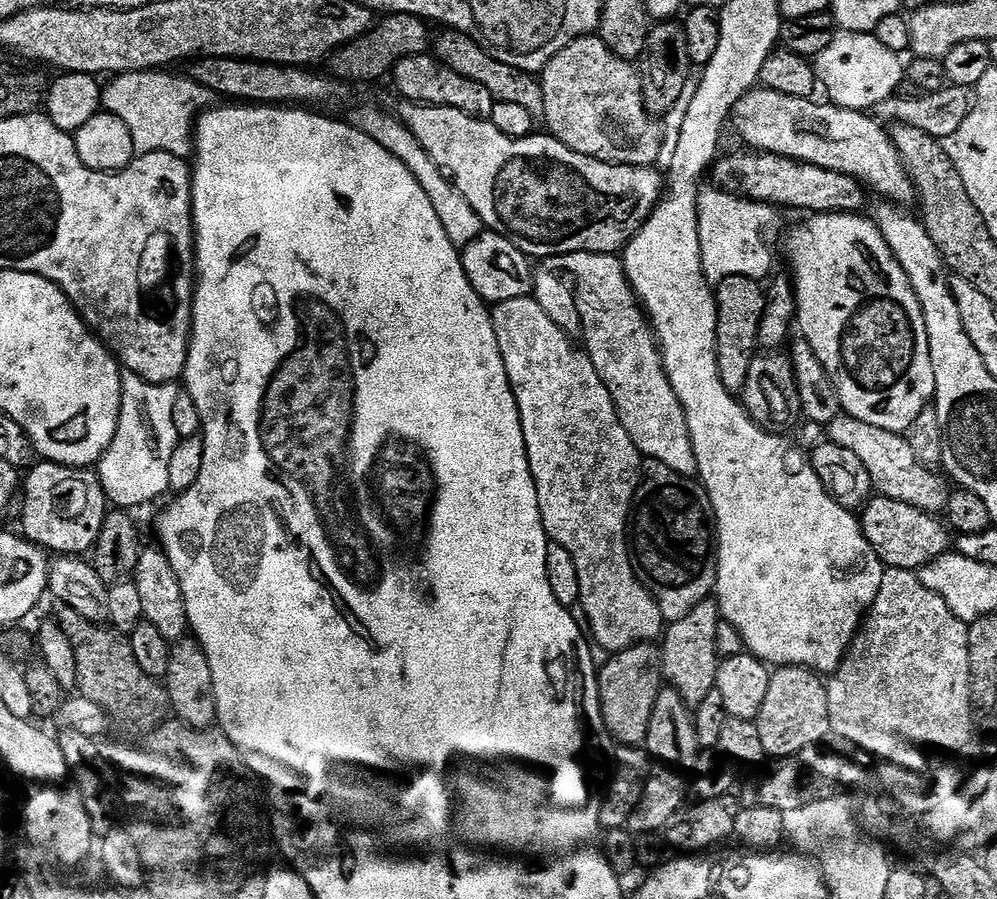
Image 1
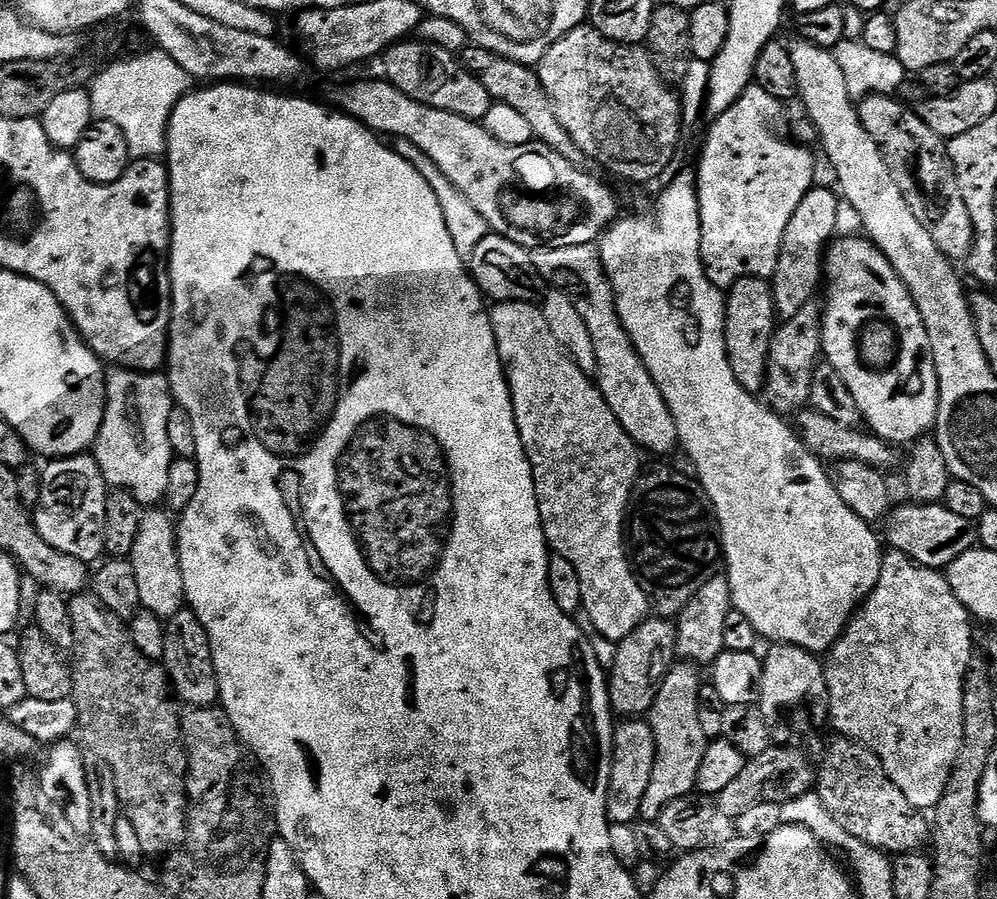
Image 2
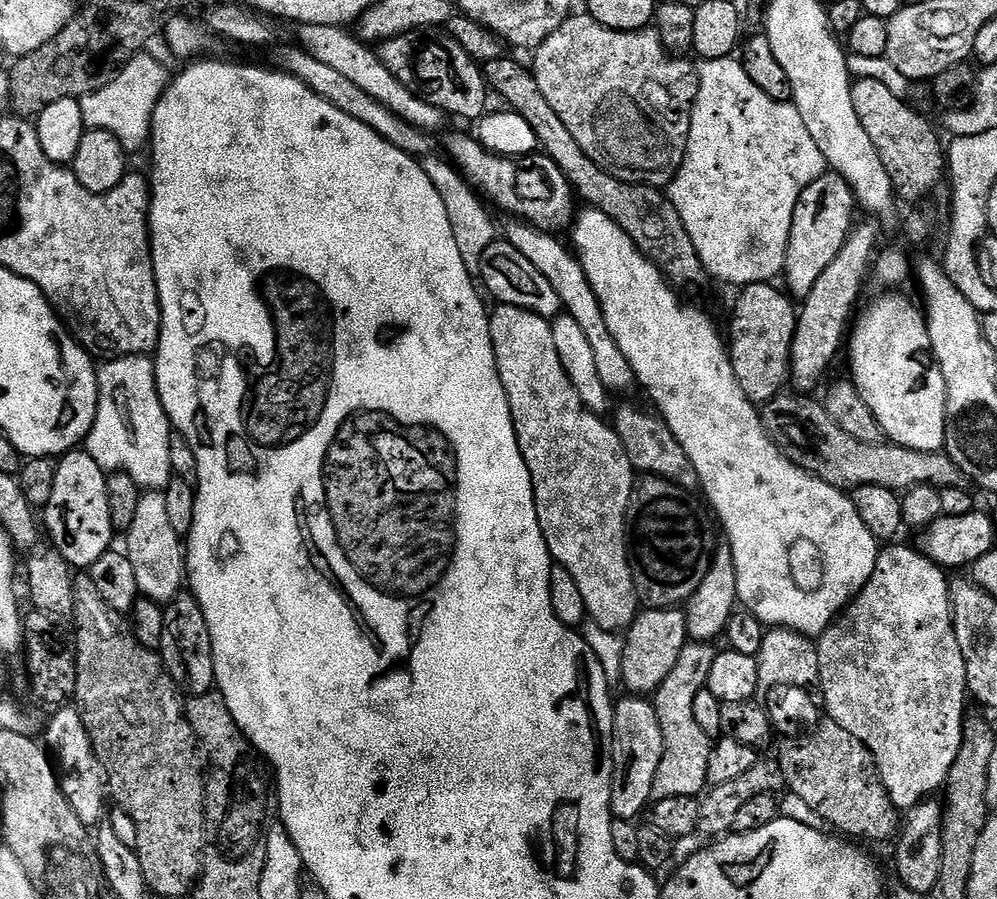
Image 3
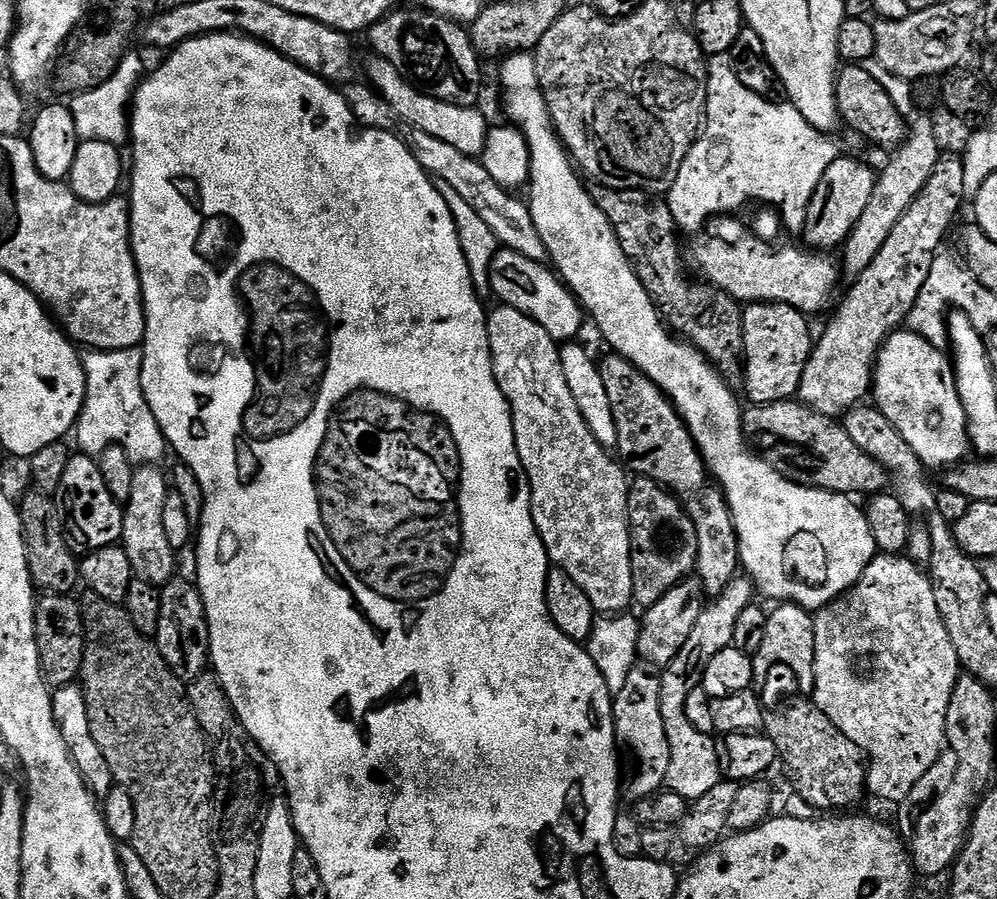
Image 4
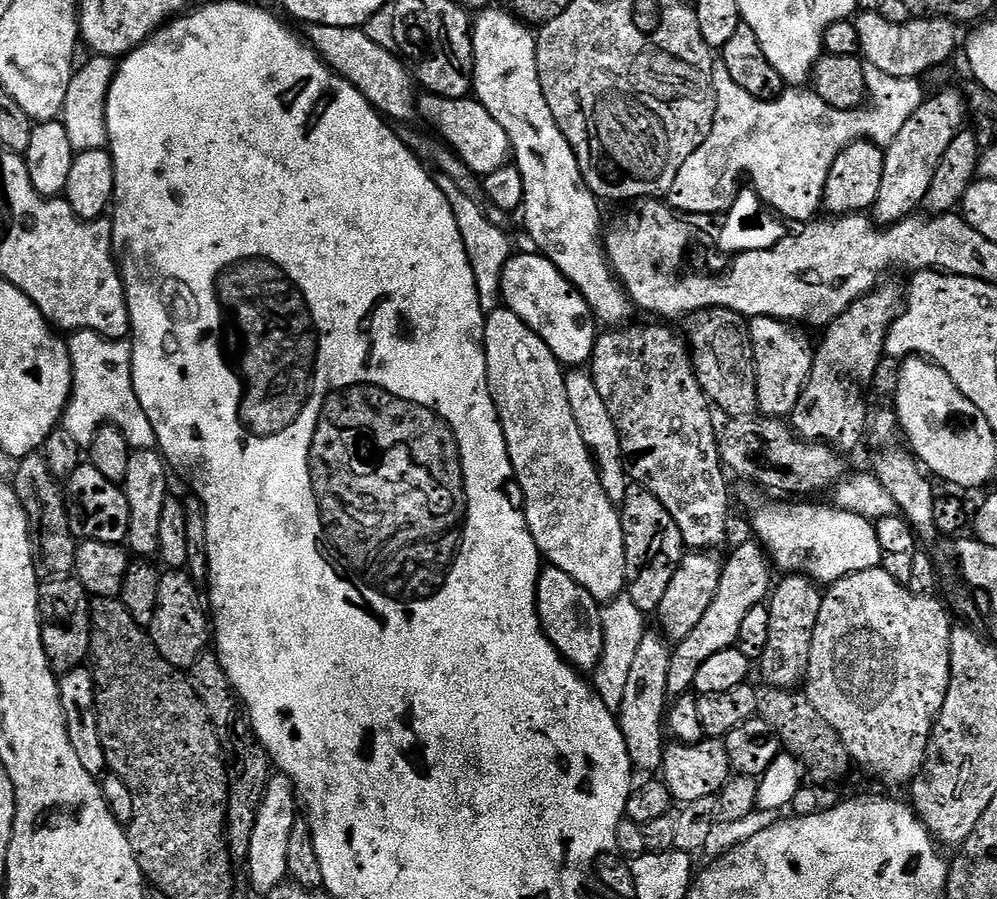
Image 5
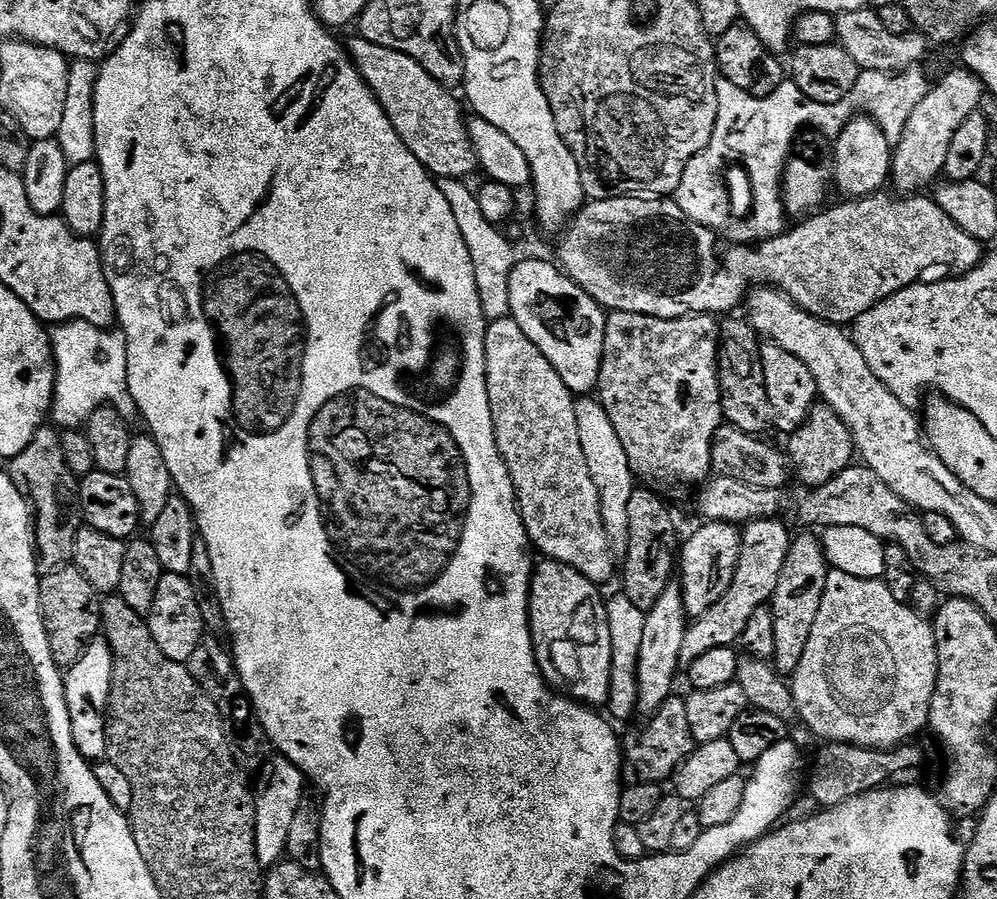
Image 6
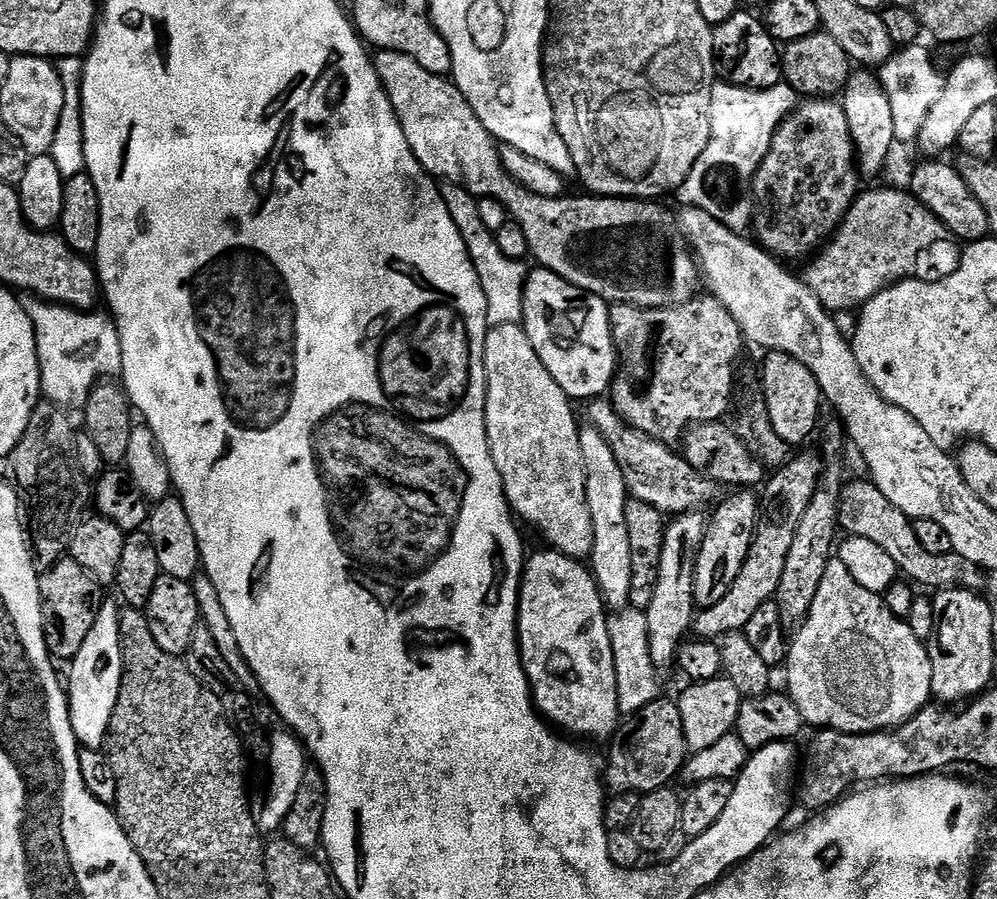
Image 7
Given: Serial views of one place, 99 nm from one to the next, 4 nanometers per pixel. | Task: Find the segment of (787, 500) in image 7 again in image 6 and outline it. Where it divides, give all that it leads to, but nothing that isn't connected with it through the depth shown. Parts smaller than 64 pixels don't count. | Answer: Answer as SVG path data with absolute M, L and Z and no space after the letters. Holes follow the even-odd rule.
M823 402L812 407L803 426L791 433L787 440L786 455L794 469L795 479L797 476L804 483L801 485L805 489L822 486L830 482L830 478L842 474L842 470L853 467L854 457L857 455L852 432L844 425L842 418L838 418L836 411ZM773 518L771 520L750 520L743 525L740 534L740 557L738 558L738 570L734 570L734 582L730 582L730 590L706 610L706 614L695 617L689 623L686 630L686 638L682 638L682 654L680 655L681 665L693 664L702 654L715 648L731 648L743 637L746 626L750 623L750 618L754 610L765 607L771 601L774 589L778 586L778 578L782 574L782 565L786 562L786 554L790 554L793 533L788 533L788 528L783 524L783 519Z

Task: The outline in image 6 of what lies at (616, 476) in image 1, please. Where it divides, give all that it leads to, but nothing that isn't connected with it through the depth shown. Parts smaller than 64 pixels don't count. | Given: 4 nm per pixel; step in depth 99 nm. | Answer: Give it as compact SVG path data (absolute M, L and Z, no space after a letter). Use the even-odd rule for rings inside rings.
M511 318L493 320L489 323L484 339L484 353L486 354L486 382L490 394L490 410L494 418L494 438L498 442L500 456L506 462L506 470L512 479L512 485L516 491L516 503L520 510L520 517L524 519L531 547L535 551L537 548L541 552L539 554L541 557L557 560L574 570L578 570L578 574L585 576L591 584L604 586L604 583L611 578L612 571L615 568L617 571L618 560L610 546L610 538L606 534L606 526L598 498L598 488L594 486L594 478L590 478L590 466L586 466L586 454L582 454L582 442L578 442L578 418L574 418L574 406L576 405L574 393L568 389L566 382L562 382L558 370L554 370L554 366L550 366L550 362L546 362L542 350L538 350L538 346L534 346L534 342L530 342L530 338L526 338L526 334L522 334L522 326L518 326L518 322L514 322Z

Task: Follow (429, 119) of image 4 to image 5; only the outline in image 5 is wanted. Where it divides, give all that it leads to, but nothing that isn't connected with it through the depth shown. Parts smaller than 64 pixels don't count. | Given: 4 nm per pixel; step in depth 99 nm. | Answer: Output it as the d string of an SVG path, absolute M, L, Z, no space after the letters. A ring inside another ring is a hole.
M424 94L418 100L418 116L425 120L451 151L459 156L460 161L470 169L472 175L483 178L494 174L494 170L505 167L512 156L512 143L508 141L506 130L498 126L498 122L475 98L455 100Z

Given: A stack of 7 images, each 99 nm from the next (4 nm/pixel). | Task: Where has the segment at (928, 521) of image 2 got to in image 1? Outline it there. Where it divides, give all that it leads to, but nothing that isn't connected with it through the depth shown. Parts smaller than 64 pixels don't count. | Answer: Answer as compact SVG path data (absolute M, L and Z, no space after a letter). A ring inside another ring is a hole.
M873 495L864 505L859 521L861 528L864 529L864 537L890 568L925 568L927 564L949 551L954 544L954 536L949 525L939 515L924 512L921 508L915 508L906 502L898 502L889 496Z

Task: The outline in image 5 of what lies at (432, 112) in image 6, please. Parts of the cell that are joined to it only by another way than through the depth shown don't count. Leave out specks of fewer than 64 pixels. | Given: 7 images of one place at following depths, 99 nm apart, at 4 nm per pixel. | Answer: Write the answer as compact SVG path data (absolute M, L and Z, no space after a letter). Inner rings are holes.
M307 25L306 43L308 47L320 55L320 59L332 69L336 75L356 87L373 108L389 121L415 121L418 116L418 88L414 83L408 67L390 50L382 50L378 42L368 37L367 31L342 26Z

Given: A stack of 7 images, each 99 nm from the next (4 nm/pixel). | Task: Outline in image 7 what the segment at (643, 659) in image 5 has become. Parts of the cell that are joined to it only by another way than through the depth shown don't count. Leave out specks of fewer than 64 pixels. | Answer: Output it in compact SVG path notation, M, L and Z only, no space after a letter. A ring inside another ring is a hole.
M699 511L685 512L677 515L676 520L664 529L662 542L662 562L658 566L658 582L654 586L654 602L646 609L649 622L649 648L650 656L658 666L676 664L676 655L682 641L693 631L694 617L698 611L694 598L694 570L698 566L698 550L702 550L702 538L706 527L705 517L700 517Z

